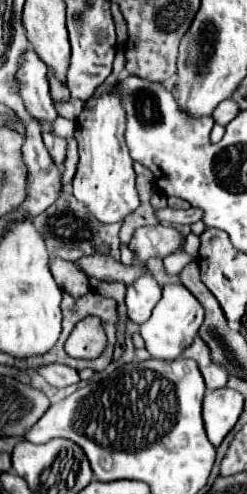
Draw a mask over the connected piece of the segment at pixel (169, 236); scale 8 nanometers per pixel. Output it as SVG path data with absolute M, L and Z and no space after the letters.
M143 226L133 234L129 250L135 254L137 260L147 262L149 258L165 258L177 252L183 240L185 236L173 226Z

